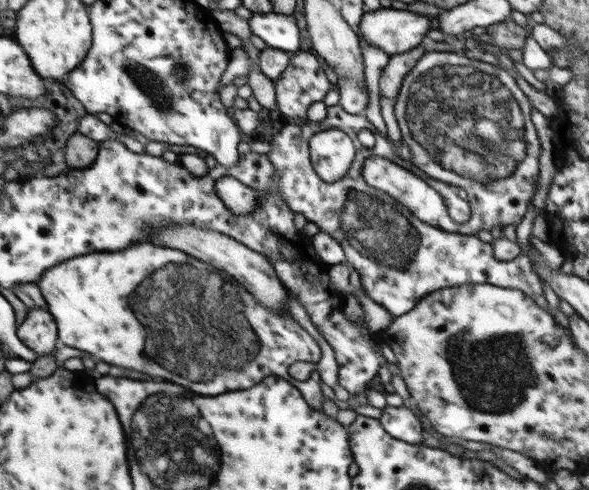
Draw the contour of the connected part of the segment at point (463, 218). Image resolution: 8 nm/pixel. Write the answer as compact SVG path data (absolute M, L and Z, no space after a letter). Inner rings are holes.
M339 104L328 106L325 120L308 120L308 123L301 123L301 126L295 128L290 123L285 123L269 143L273 145L273 149L267 156L276 168L276 191L295 214L304 214L308 222L314 222L321 232L326 232L339 242L348 264L352 264L359 273L363 291L371 300L386 308L393 318L409 312L431 292L462 284L491 283L493 286L520 290L540 307L547 308L543 283L527 255L520 254L507 262L497 260L492 243L481 241L477 234L449 234L439 227L411 218L387 194L372 187L364 179L366 160L372 156L381 156L401 164L431 185L443 197L447 212L455 222L467 222L472 213L470 204L457 195L457 187L431 178L411 160L404 161L397 156L391 149L390 142L367 121L365 114L349 114ZM363 128L368 128L375 136L375 147L367 148L359 142L359 130ZM331 129L345 132L352 139L356 153L354 161L340 179L325 182L313 168L308 143L315 132Z

